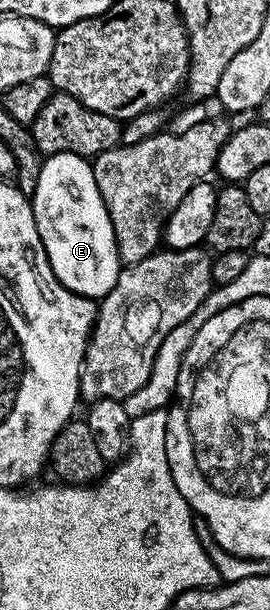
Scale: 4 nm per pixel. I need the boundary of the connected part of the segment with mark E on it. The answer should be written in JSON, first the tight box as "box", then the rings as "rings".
{"box":[29,153,121,299],"rings":[[[72,153],[50,154],[41,167],[41,179],[37,179],[35,194],[29,200],[37,223],[37,235],[41,235],[41,243],[53,267],[53,275],[57,275],[59,282],[69,291],[79,293],[82,297],[102,299],[111,290],[113,283],[117,283],[121,262],[117,239],[113,235],[113,223],[109,219],[105,199],[101,199],[92,162]]]}

